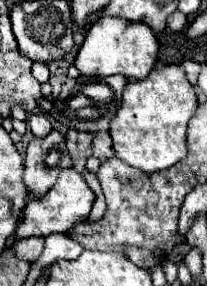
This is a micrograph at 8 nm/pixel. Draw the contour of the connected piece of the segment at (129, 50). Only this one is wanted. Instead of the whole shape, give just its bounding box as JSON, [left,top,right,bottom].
[75,17,159,81]

